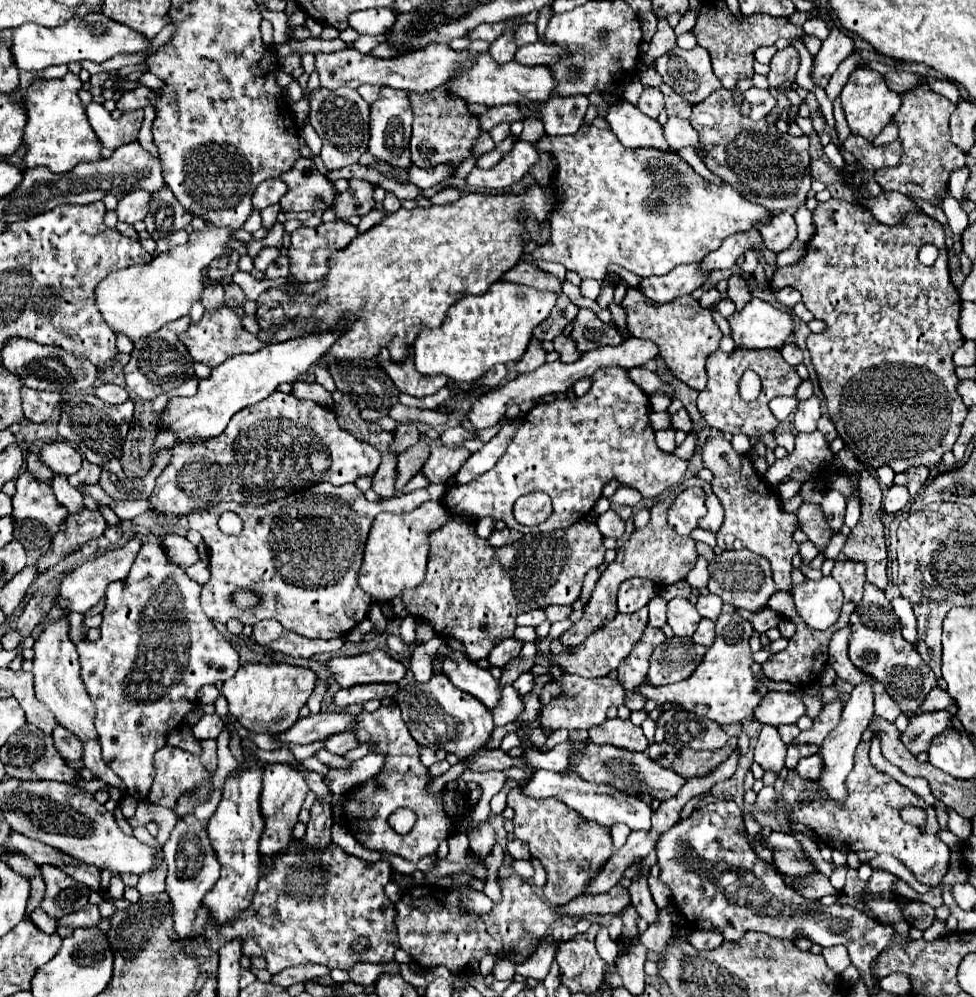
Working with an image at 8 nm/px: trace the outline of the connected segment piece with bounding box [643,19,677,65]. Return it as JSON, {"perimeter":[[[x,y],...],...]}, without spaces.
{"perimeter":[[[659,19],[659,25],[657,25],[657,33],[655,33],[655,37],[651,39],[651,43],[649,43],[649,53],[645,53],[643,55],[643,61],[647,63],[647,65],[651,65],[651,63],[655,63],[655,59],[657,57],[661,57],[661,55],[665,55],[669,49],[673,49],[677,43],[675,43],[675,33],[673,33],[673,27],[669,25],[669,21],[667,19]]]}

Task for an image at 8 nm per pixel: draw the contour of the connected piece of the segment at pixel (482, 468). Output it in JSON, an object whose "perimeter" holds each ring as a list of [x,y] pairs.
{"perimeter":[[[519,421],[505,425],[483,449],[475,451],[475,453],[463,463],[463,467],[459,469],[459,473],[455,475],[455,483],[457,483],[457,485],[467,485],[469,481],[477,479],[479,475],[483,475],[485,471],[489,471],[491,467],[495,467],[497,459],[505,453],[507,445],[509,445],[509,441],[511,441],[511,435],[515,435],[517,427],[519,427]]]}

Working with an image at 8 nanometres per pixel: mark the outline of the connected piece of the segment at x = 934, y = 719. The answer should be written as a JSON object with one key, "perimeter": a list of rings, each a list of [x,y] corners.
{"perimeter":[[[933,711],[933,713],[921,713],[917,717],[911,717],[907,729],[901,733],[901,743],[913,755],[927,751],[933,737],[947,729],[947,723],[949,723],[947,711]]]}

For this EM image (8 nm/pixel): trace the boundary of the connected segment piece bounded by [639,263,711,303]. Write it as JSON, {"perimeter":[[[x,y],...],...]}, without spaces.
{"perimeter":[[[699,263],[675,267],[667,275],[647,277],[641,281],[641,291],[655,303],[669,303],[681,295],[693,293],[709,279],[711,271],[699,271]]]}

